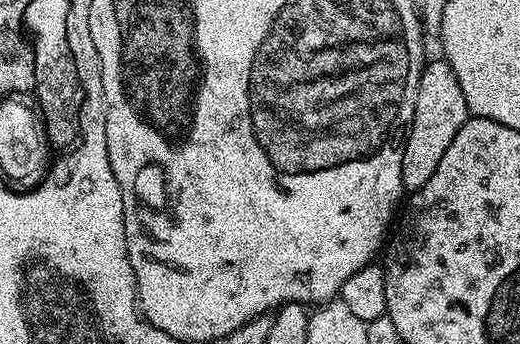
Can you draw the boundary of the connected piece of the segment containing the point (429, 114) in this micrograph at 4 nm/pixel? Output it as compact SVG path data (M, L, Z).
M443 59L429 60L420 73L418 95L414 99L414 115L409 123L402 151L402 183L405 190L426 187L430 175L438 171L438 163L442 163L442 155L454 143L454 135L468 122L470 114L466 95L462 95L462 87L458 87L458 75Z

